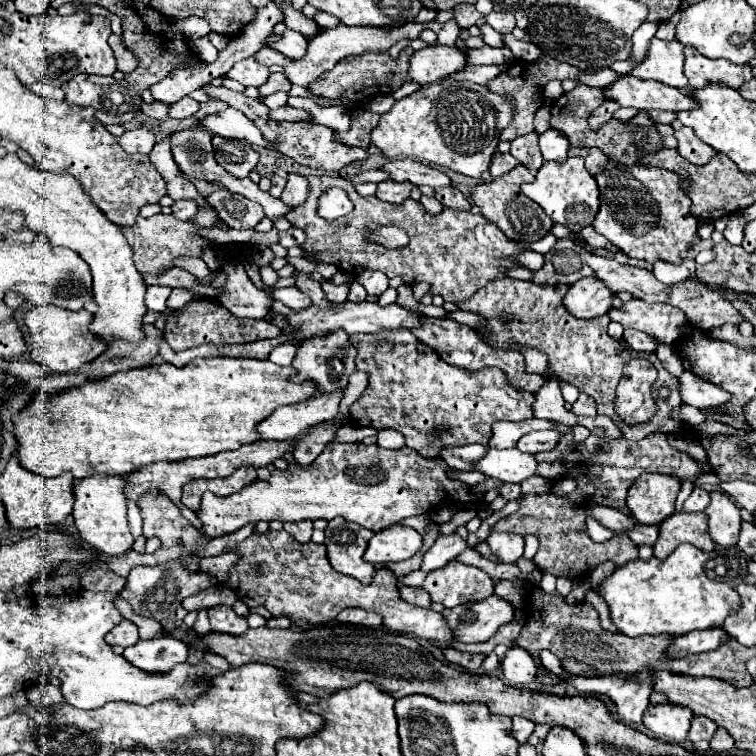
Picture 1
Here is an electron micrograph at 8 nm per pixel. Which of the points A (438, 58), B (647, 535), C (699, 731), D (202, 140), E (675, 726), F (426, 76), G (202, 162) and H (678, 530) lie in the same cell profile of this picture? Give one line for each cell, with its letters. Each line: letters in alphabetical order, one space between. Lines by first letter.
A F
B
C
D G
E
H

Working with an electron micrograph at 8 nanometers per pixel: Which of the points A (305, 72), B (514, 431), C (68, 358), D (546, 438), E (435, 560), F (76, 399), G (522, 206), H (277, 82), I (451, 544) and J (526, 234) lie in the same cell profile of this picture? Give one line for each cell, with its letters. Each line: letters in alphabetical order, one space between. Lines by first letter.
A
B
C
D
E I
F
G J
H

